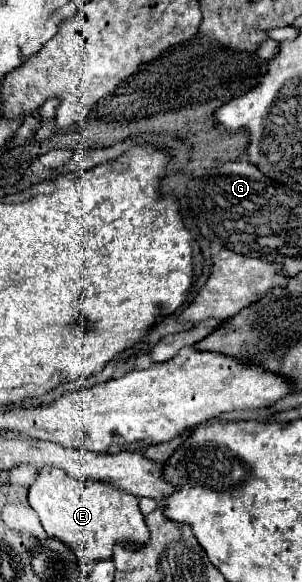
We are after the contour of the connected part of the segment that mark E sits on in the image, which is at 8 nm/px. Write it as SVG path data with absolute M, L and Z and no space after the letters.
M40 469L30 487L28 501L38 513L44 531L68 545L74 545L84 565L94 565L100 559L112 557L114 543L142 545L150 537L144 515L138 507L138 497L96 481L80 483L74 477L66 477L62 469Z

